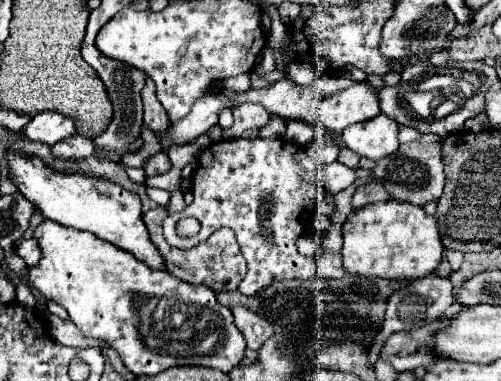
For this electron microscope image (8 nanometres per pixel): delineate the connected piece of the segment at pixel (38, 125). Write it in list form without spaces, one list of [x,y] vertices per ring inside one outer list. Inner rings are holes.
[[[43,111],[35,115],[23,129],[21,133],[29,137],[31,141],[41,141],[47,145],[55,145],[57,141],[75,135],[75,123],[55,111]]]

